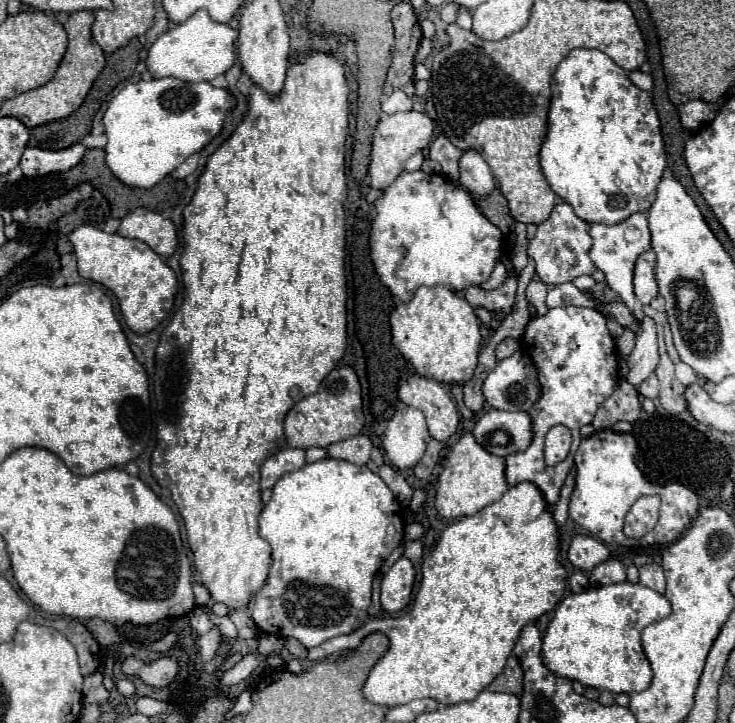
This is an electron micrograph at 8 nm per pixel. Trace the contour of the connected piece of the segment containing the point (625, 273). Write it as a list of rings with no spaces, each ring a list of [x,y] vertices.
[[[633,213],[621,223],[615,225],[605,225],[605,223],[591,223],[589,225],[589,235],[593,239],[593,247],[589,251],[591,261],[599,271],[605,275],[605,283],[623,299],[623,303],[633,311],[635,309],[635,295],[633,295],[633,265],[637,257],[645,251],[651,249],[651,237],[649,237],[649,227],[647,227],[647,217],[645,213]]]

